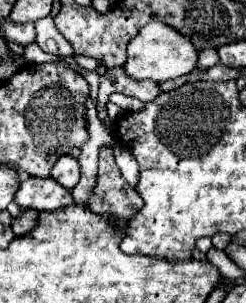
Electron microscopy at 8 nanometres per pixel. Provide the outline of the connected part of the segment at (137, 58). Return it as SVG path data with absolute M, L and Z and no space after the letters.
M149 22L145 28L139 30L139 34L129 44L125 70L131 78L137 80L151 78L153 82L165 82L189 74L193 68L197 68L197 58L199 50L193 46L191 38L183 36L179 30L173 30L163 22Z

